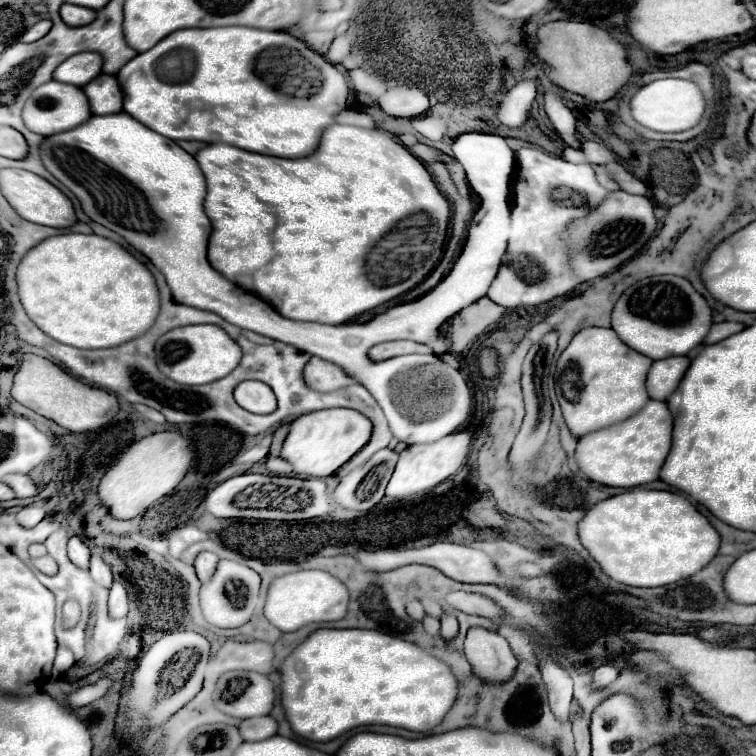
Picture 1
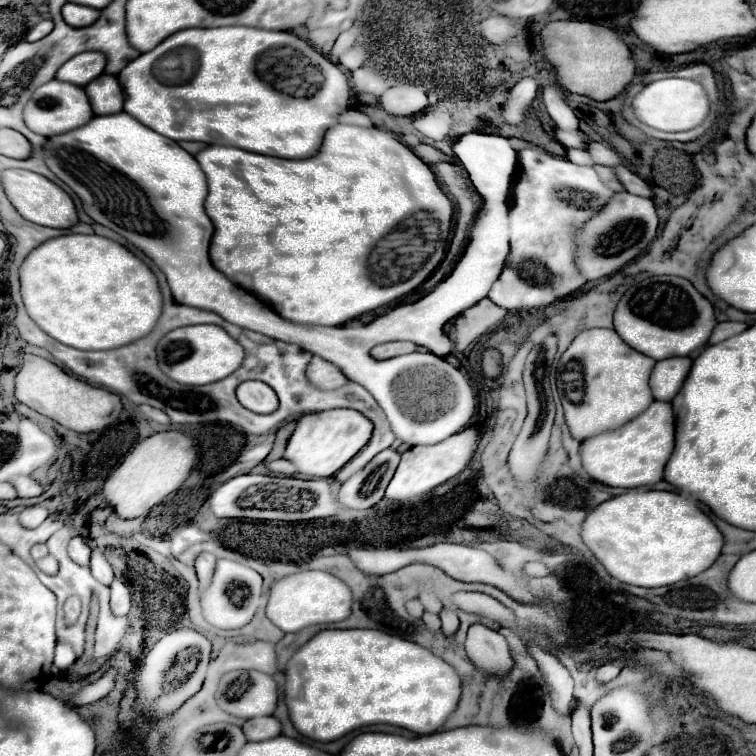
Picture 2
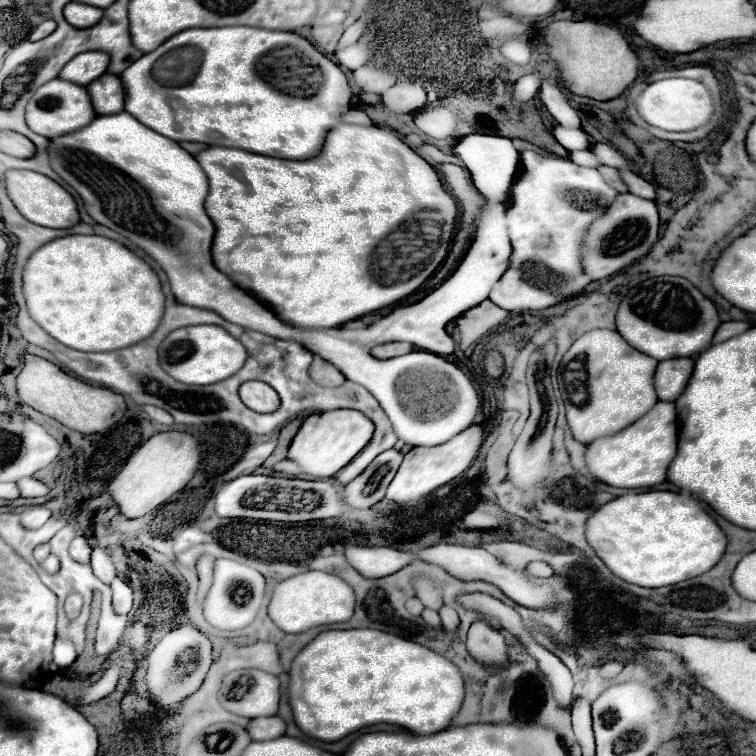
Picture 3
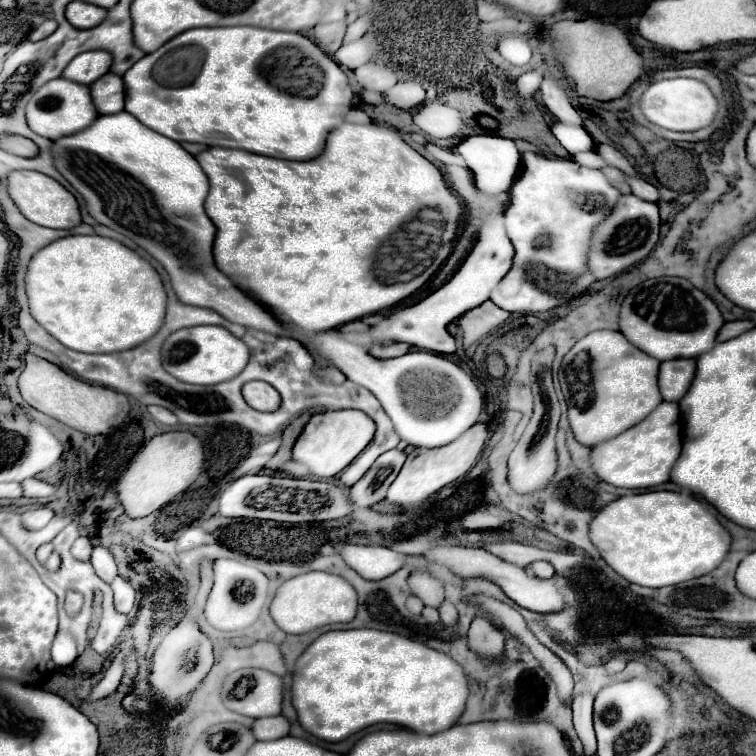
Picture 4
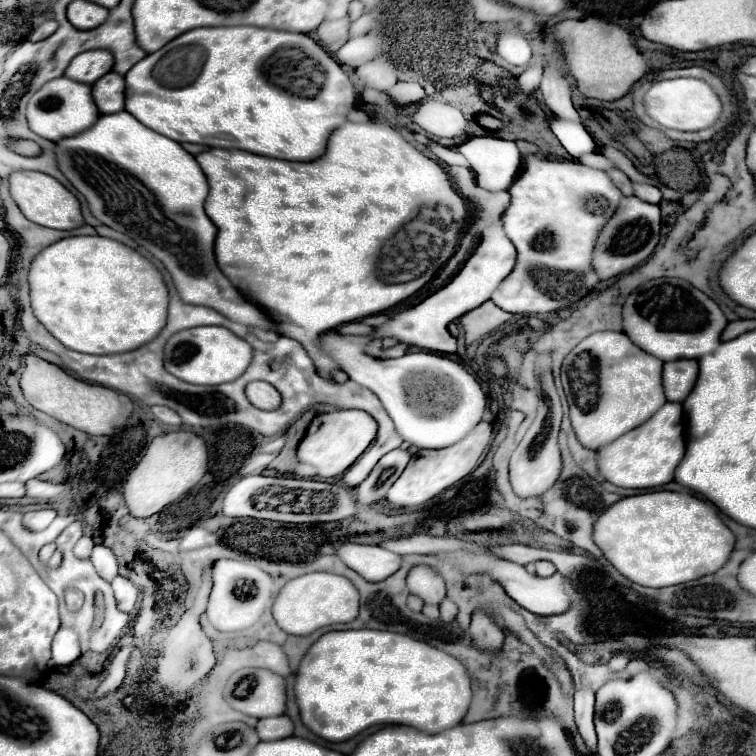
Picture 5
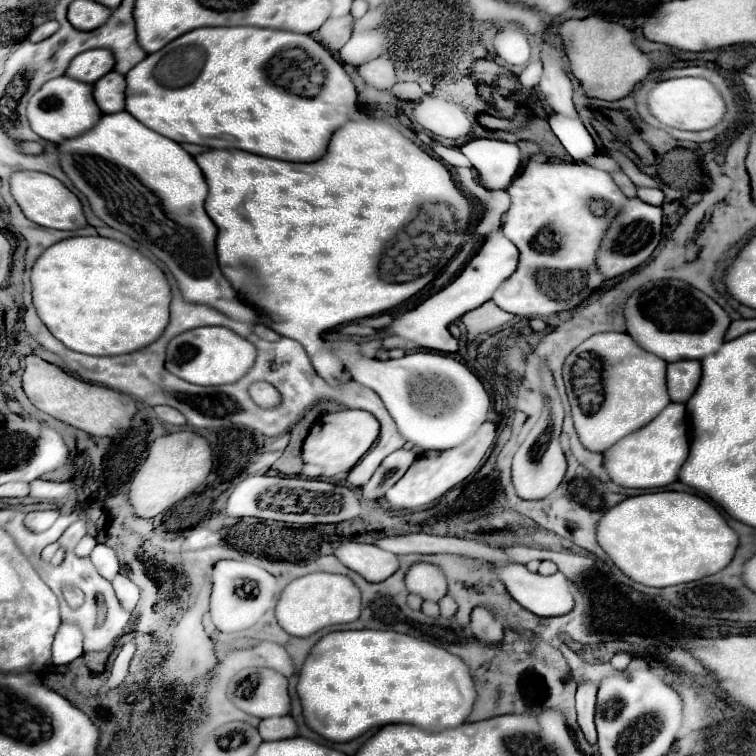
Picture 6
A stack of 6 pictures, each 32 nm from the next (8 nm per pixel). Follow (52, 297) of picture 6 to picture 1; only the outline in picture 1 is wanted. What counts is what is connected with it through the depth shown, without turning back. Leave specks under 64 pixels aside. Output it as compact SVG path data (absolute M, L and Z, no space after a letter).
M96 234L50 236L30 248L16 268L18 296L34 320L54 340L92 350L114 348L144 334L160 310L150 270L120 244Z

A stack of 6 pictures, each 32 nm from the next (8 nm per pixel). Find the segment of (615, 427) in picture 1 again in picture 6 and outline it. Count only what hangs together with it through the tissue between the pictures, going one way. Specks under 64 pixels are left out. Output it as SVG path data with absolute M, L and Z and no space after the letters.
M668 404L654 420L644 428L624 436L606 452L602 452L602 466L610 480L624 488L662 488L676 482L676 472L688 456L686 440L686 408L684 404Z

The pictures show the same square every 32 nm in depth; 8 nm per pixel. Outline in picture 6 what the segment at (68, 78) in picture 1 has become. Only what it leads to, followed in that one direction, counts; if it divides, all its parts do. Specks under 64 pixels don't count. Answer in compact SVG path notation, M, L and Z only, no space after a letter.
M86 50L82 54L78 54L66 74L74 80L84 80L86 84L94 84L96 80L100 80L104 74L108 74L114 68L114 56L108 50Z

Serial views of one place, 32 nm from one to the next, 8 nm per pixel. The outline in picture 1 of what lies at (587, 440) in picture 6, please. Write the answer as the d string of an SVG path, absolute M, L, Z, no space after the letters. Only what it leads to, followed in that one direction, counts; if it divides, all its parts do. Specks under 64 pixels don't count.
M582 328L560 354L558 374L562 374L572 364L578 366L578 398L570 402L564 396L558 396L558 402L562 416L576 438L626 420L648 402L648 392L644 392L644 376L648 374L652 360L628 348L622 340L618 340L612 328Z

